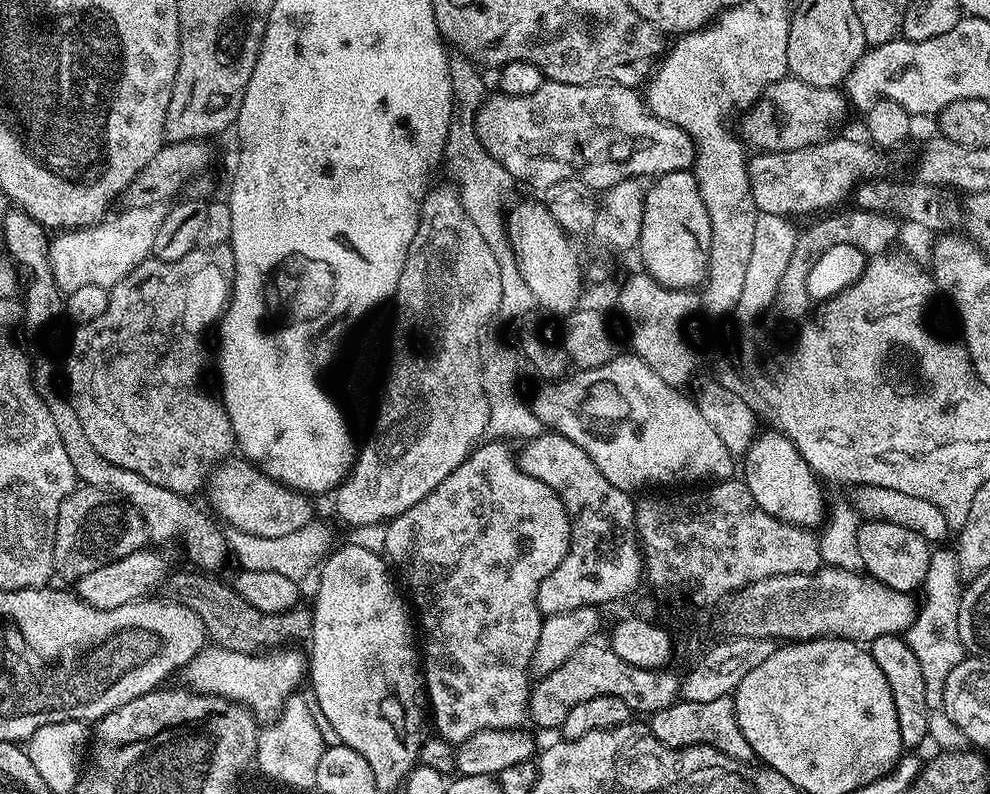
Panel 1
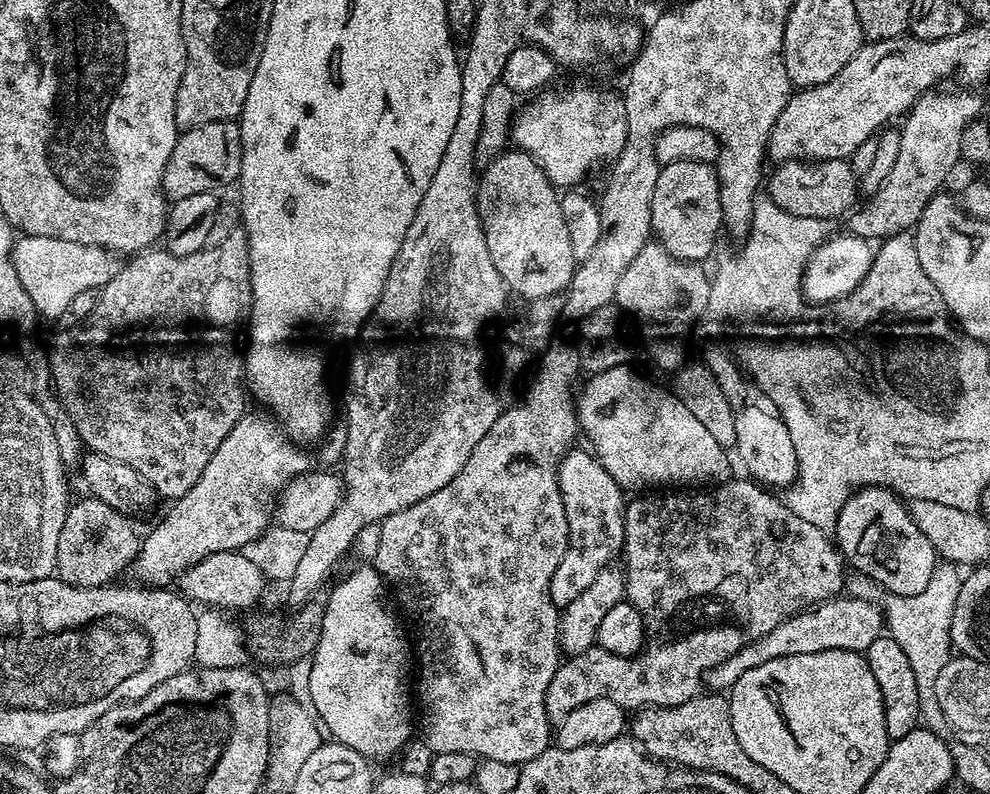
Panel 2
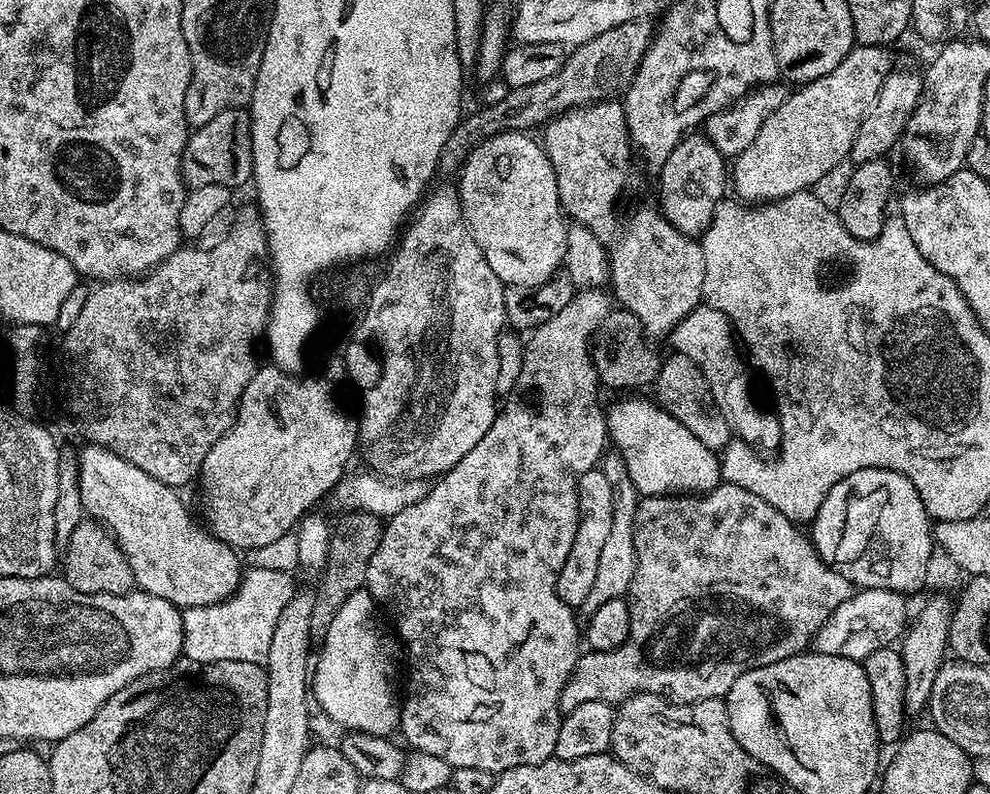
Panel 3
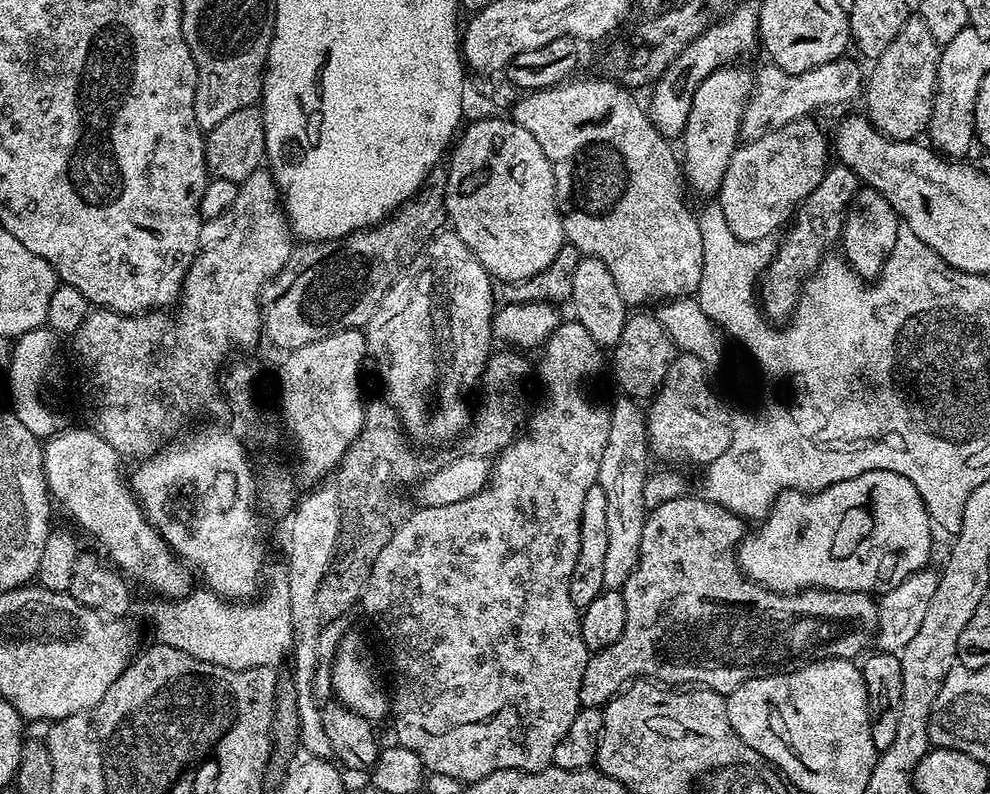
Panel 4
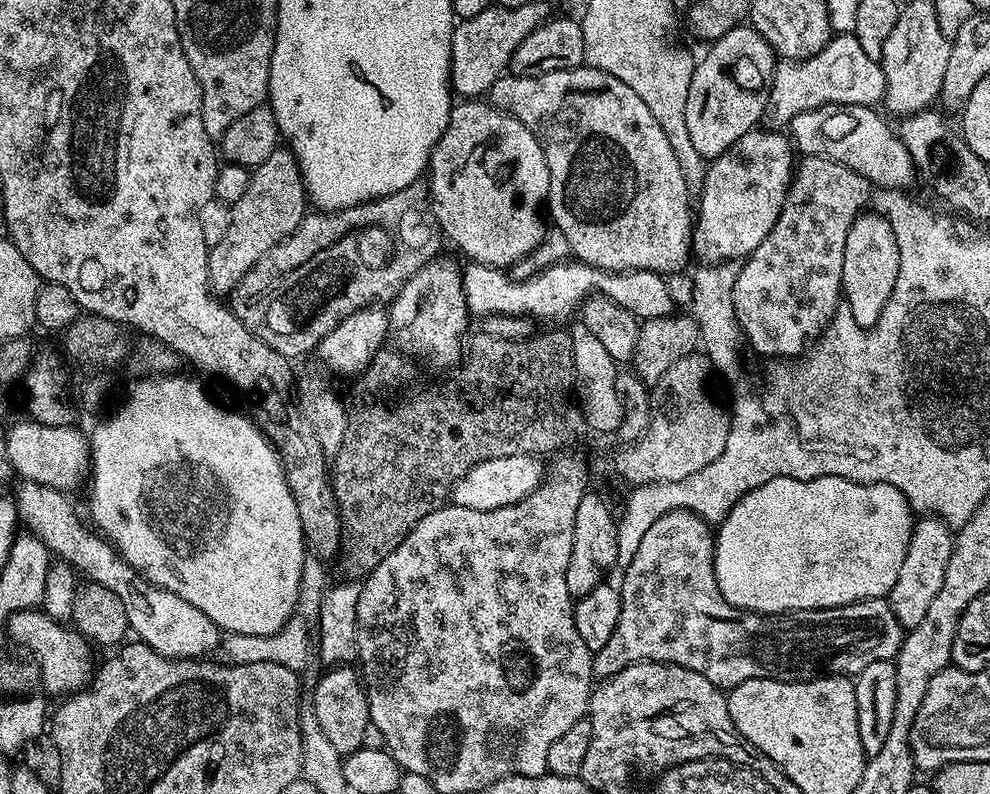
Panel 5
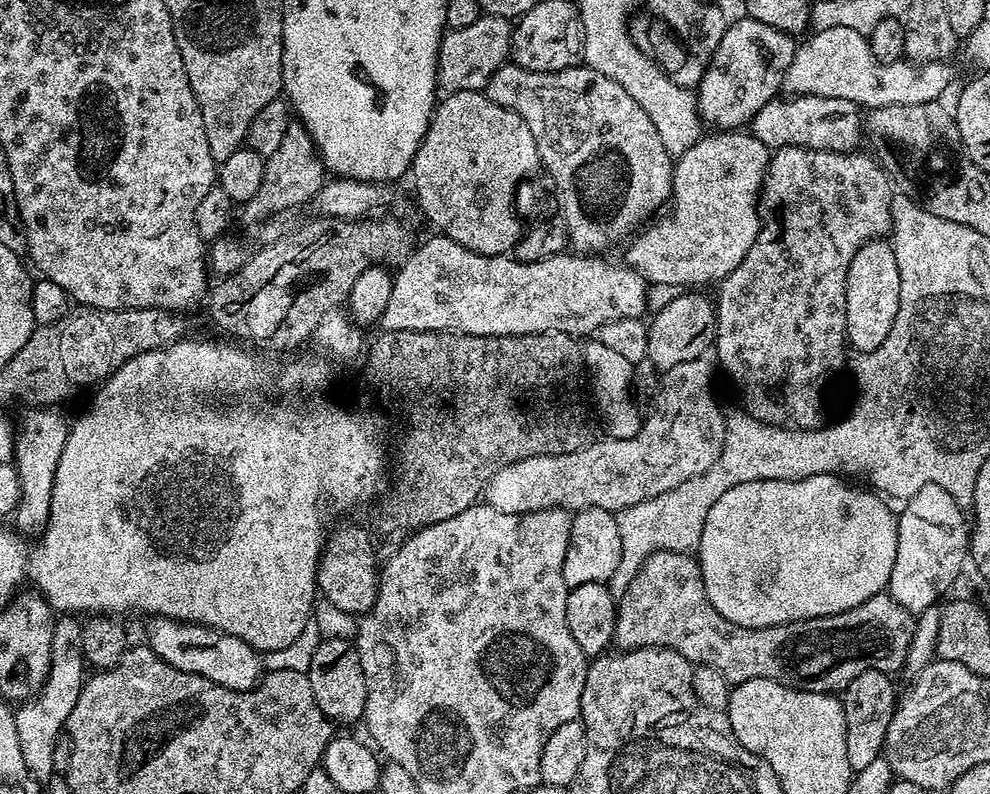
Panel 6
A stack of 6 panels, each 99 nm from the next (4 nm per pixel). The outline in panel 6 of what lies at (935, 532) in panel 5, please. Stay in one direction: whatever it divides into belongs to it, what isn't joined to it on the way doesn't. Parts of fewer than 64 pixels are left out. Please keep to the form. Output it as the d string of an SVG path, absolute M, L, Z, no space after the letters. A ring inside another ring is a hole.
M927 484L918 490L903 505L904 513L899 513L898 554L894 558L894 570L890 570L887 595L893 596L900 605L913 614L919 614L937 603L940 592L946 591L958 578L970 552L970 526L963 514L963 507L942 486Z

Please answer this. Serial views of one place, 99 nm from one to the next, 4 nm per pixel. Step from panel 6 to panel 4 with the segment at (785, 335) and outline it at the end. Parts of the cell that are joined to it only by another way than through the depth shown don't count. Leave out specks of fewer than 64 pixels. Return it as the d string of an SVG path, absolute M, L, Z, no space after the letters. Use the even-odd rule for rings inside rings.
M833 163L827 174L814 186L814 190L796 209L786 231L784 241L775 245L772 261L758 284L758 303L767 319L772 322L784 322L796 309L796 297L799 296L805 280L829 255L832 243L841 239L844 231L844 215L850 202L858 191L858 177L845 164Z

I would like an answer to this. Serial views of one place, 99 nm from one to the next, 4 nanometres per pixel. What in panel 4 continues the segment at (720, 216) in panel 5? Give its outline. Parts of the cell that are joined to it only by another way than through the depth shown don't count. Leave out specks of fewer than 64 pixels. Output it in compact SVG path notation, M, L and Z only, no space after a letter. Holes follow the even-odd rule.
M812 118L795 120L737 147L730 166L726 166L718 203L738 239L766 240L773 235L771 232L779 233L814 186L822 182L830 167L830 140L814 121Z

